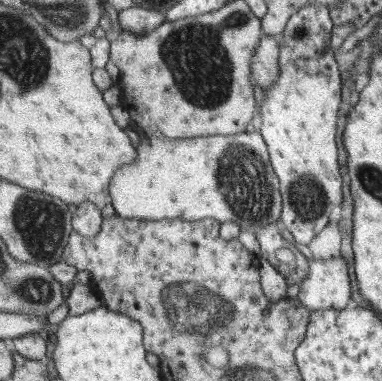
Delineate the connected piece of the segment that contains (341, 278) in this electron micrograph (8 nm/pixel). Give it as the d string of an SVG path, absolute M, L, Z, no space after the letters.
M342 254L338 257L330 257L330 259L314 259L310 261L310 275L303 280L300 285L298 298L301 304L306 306L310 311L326 310L326 309L345 309L353 303L352 298L353 286L350 278L351 270L346 261L346 257Z

